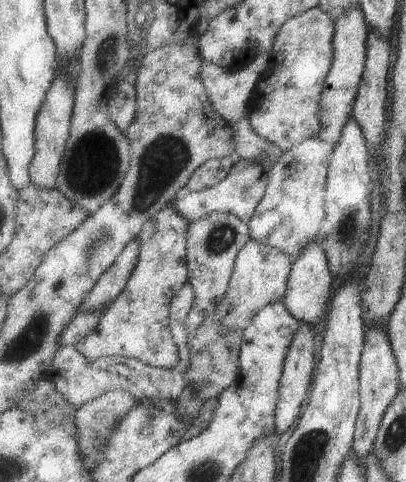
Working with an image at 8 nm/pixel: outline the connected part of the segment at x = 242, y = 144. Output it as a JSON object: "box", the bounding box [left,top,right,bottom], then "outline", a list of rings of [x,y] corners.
{"box":[231,118,283,172],"outline":[[[243,118],[231,125],[234,129],[234,152],[235,157],[247,161],[254,161],[256,164],[269,172],[281,158],[283,150],[258,136],[249,118]]]}

